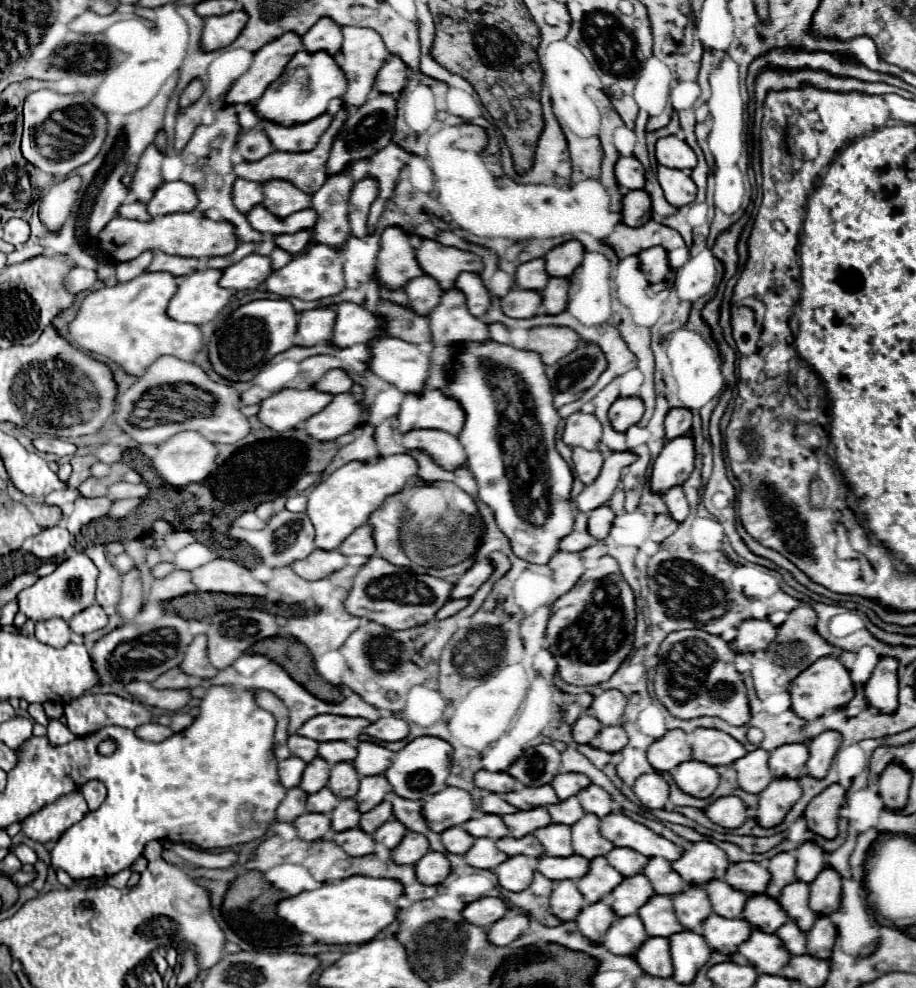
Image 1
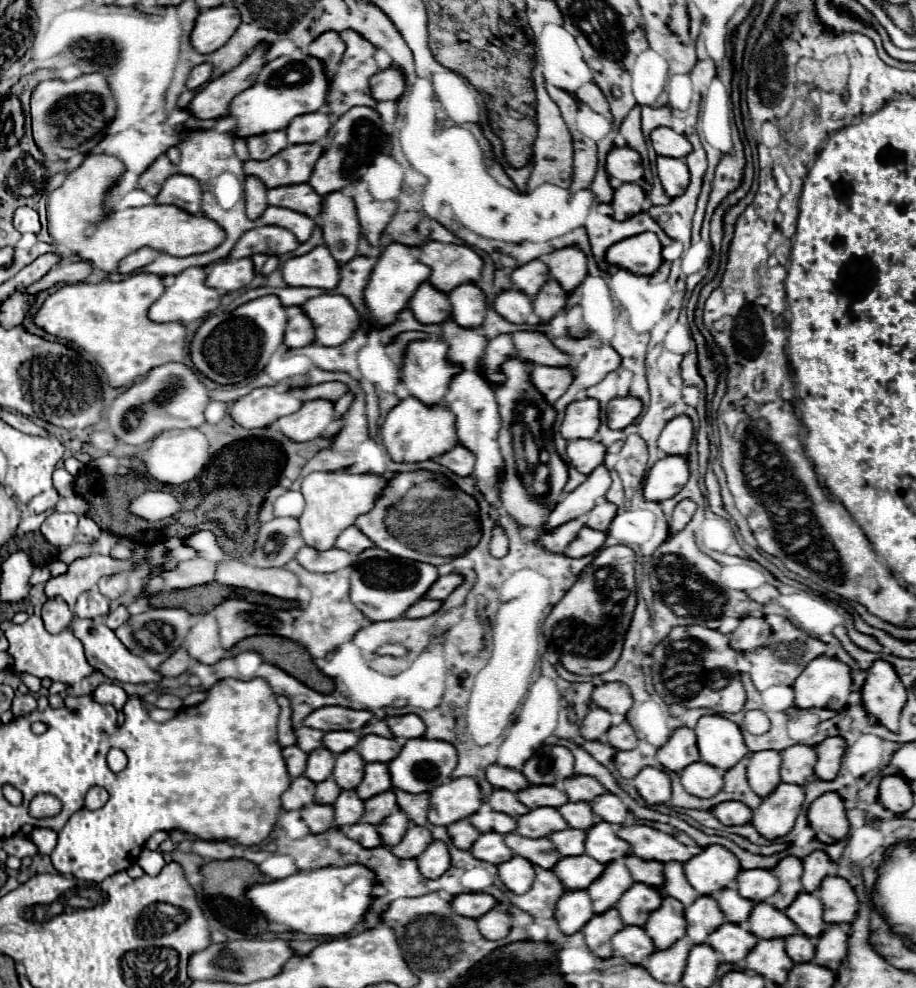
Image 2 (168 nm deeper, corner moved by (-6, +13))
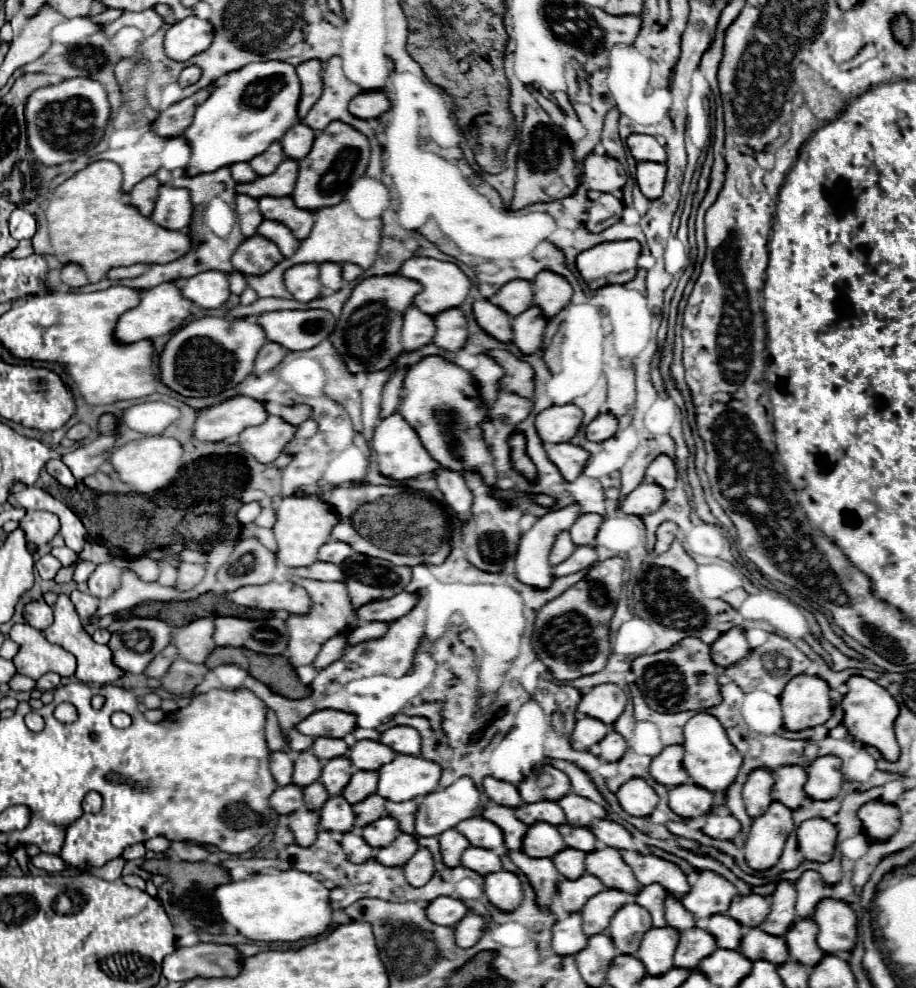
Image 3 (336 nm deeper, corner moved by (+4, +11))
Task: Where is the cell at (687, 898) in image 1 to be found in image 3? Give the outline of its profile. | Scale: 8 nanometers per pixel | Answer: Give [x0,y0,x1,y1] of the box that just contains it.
[674,926,716,970]

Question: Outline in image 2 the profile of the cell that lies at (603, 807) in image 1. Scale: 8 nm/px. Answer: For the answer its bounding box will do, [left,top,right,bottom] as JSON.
[592,794,628,826]

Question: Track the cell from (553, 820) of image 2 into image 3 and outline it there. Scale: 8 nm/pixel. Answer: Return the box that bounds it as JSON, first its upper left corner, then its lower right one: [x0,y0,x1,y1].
[522,822,564,858]

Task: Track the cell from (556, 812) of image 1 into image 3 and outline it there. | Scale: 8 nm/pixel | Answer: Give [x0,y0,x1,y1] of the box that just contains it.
[558,822,600,852]

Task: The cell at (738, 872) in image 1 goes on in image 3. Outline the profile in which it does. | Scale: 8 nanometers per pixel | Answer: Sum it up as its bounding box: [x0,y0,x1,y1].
[728,894,770,926]

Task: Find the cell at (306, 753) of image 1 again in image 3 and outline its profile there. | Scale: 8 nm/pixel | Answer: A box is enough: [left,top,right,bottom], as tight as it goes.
[288,728,314,752]

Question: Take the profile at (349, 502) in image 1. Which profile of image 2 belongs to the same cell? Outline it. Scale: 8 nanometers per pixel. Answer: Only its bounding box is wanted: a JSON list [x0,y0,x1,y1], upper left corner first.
[298,470,386,550]

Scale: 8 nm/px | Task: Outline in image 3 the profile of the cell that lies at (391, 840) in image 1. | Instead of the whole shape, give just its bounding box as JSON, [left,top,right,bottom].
[362,816,400,848]

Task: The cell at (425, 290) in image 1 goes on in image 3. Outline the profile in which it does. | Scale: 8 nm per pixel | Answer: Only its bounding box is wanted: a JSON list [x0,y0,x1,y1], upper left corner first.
[402,306,436,350]

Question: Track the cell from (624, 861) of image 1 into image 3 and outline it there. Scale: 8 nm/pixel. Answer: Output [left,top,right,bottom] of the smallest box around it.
[634,884,666,926]

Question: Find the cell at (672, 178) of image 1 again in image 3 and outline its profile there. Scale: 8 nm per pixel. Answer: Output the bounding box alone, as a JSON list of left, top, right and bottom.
[636,162,666,200]

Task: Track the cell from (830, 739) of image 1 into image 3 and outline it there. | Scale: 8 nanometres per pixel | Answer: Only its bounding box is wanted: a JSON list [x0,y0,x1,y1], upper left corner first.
[804,756,842,800]

